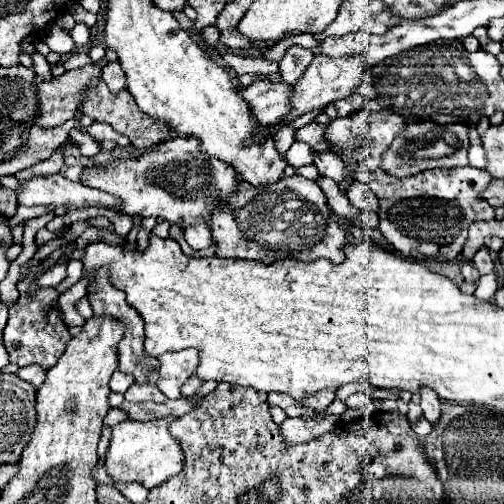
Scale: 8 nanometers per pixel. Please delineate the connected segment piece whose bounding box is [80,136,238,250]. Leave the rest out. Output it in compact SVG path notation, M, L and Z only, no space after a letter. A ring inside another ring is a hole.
M170 138L146 154L140 160L114 160L108 164L98 164L84 168L80 182L98 188L116 196L122 206L118 208L120 214L128 216L162 216L170 224L182 226L186 242L194 250L208 248L212 244L212 236L208 232L208 220L214 206L220 204L220 198L228 198L236 190L236 178L230 164L208 156L200 150L198 138Z

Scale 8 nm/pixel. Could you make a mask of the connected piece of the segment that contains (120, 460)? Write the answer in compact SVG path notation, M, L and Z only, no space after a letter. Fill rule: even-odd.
M156 418L148 422L124 420L112 428L112 440L106 454L106 470L116 482L140 482L148 490L164 484L168 478L184 470L184 452L180 442L170 434L168 426L174 418Z

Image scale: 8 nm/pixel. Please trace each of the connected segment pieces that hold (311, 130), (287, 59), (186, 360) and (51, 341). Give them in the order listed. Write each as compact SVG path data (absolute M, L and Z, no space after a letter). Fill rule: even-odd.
M310 122L300 130L296 130L294 140L308 144L314 152L332 152L332 144L324 138L324 132L326 132L326 124Z
M290 46L284 54L284 58L280 60L280 74L282 80L288 84L294 84L298 80L298 76L302 76L306 64L310 64L314 58L312 50L302 48L302 46Z
M180 350L180 352L166 352L160 360L160 380L158 388L166 398L178 398L182 384L196 372L196 350Z
M38 264L38 266L30 268L28 276L18 284L18 292L22 296L8 310L10 316L8 316L8 324L4 328L4 346L10 354L12 364L18 364L18 366L38 364L44 370L48 370L64 354L66 344L72 340L72 336L70 336L64 320L62 320L62 314L58 308L58 296L60 294L54 288L38 290L38 286L34 284L42 272L44 272L44 268ZM26 294L32 294L32 296L26 296Z

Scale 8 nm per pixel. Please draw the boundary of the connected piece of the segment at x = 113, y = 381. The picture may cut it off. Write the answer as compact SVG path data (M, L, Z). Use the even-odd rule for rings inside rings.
M116 370L116 372L112 374L112 378L110 378L110 390L112 390L112 392L124 394L132 384L134 384L134 378L128 376L128 374L124 374L124 372L120 372L120 370Z

